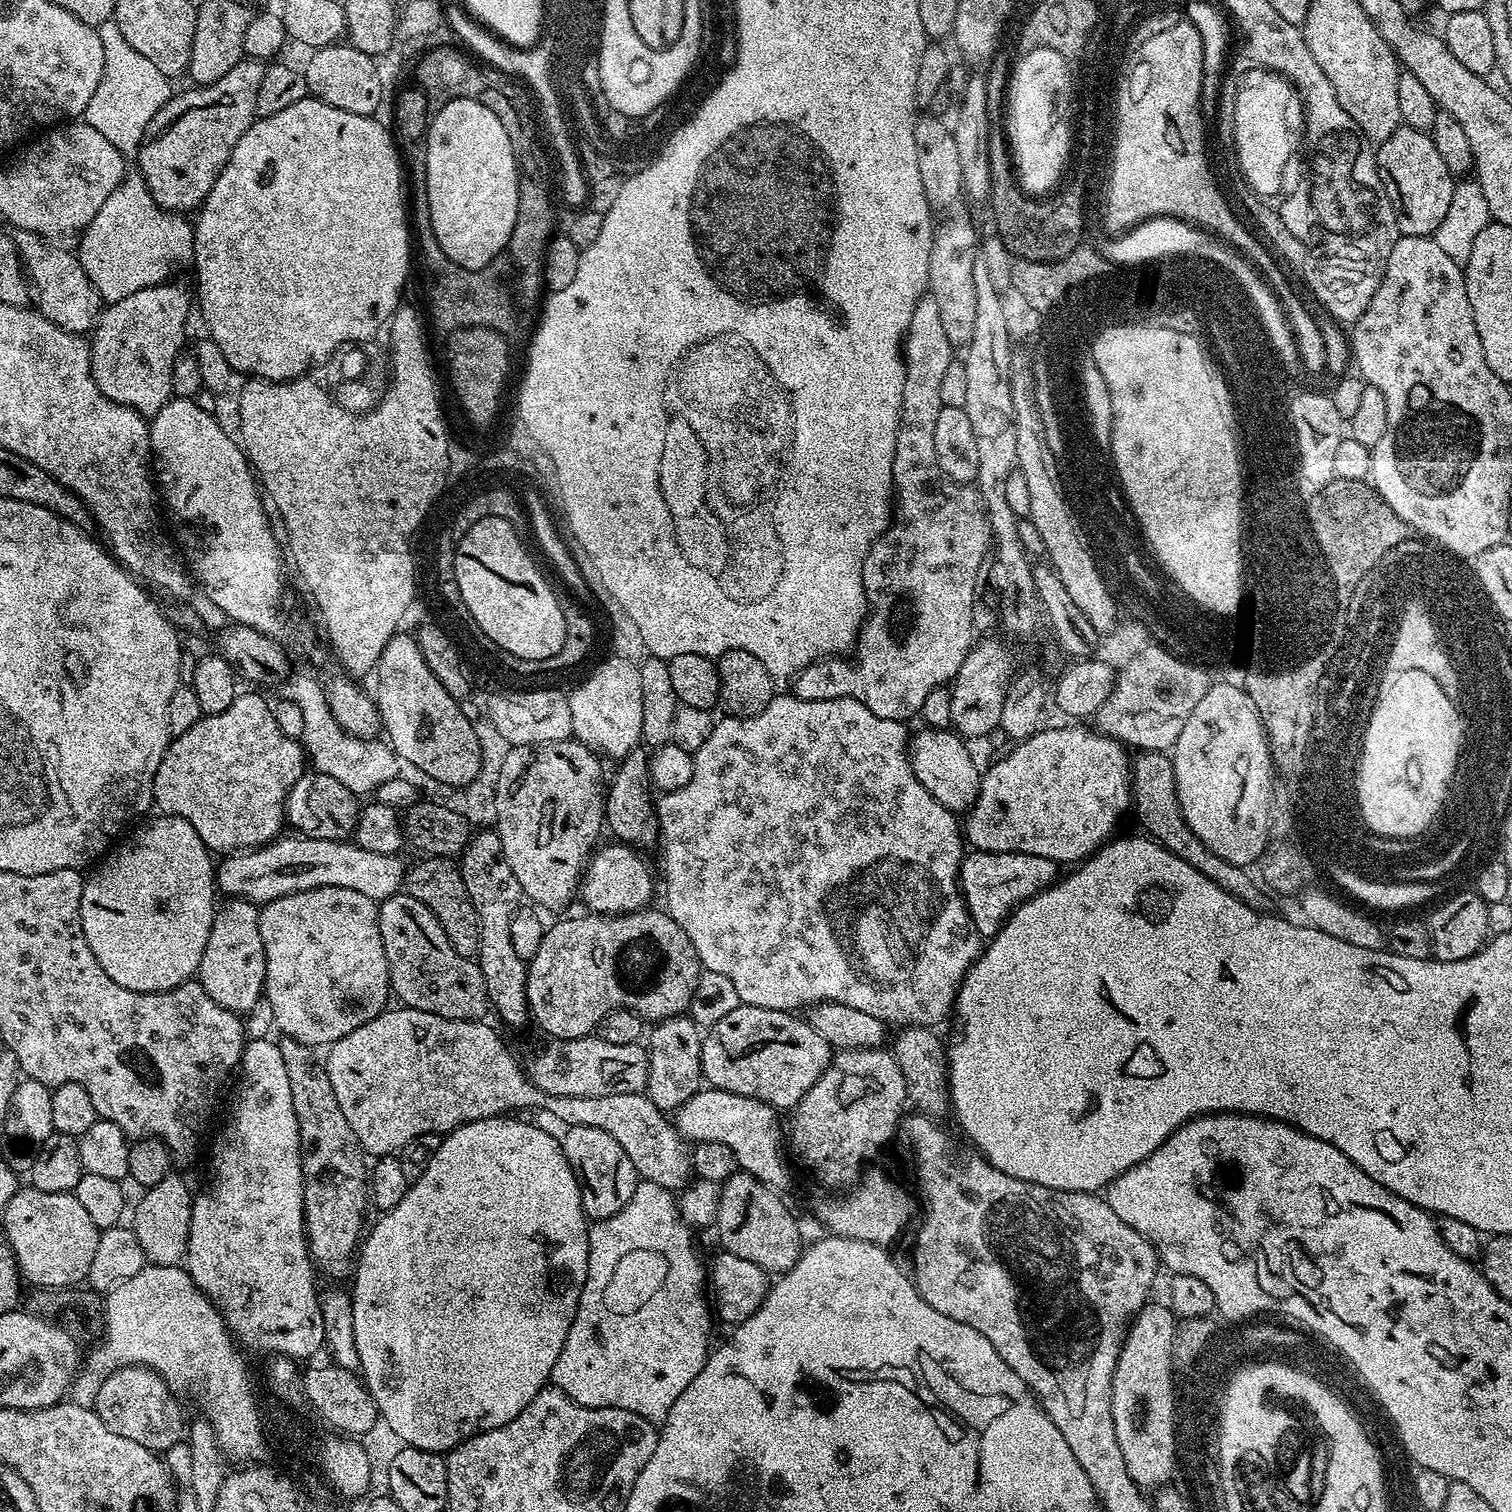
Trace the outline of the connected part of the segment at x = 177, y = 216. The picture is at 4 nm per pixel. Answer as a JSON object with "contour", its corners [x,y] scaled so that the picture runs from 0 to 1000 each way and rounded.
{"contour":[[[92,115],[83,116],[79,122],[69,133],[62,142],[61,146],[52,159],[53,175],[57,179],[60,187],[63,190],[67,199],[73,200],[83,197],[83,194],[89,194],[89,192],[94,192],[100,188],[104,188],[112,185],[116,175],[125,171],[127,169],[127,151],[128,150],[124,142],[116,139],[108,138],[99,128],[95,117]]]}

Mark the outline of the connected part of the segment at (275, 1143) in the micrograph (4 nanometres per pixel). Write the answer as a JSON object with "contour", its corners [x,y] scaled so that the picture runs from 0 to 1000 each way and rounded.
{"contour":[[[165,687],[161,691],[161,697],[157,704],[157,713],[157,717],[152,733],[152,738],[140,761],[139,783],[138,786],[134,790],[130,789],[128,792],[126,816],[124,820],[122,839],[126,843],[126,847],[129,848],[129,850],[137,856],[138,860],[145,866],[146,871],[148,872],[149,876],[151,877],[151,880],[153,882],[157,890],[162,895],[181,894],[179,896],[181,897],[199,901],[198,899],[202,899],[203,897],[208,896],[211,892],[214,892],[215,887],[212,856],[208,851],[208,843],[209,843],[209,841],[206,835],[206,829],[204,827],[203,815],[201,811],[201,786],[202,784],[201,775],[199,773],[200,761],[198,758],[198,745],[197,745],[196,737],[194,734],[194,724],[192,722],[191,709],[189,708],[185,691],[181,688]]]}

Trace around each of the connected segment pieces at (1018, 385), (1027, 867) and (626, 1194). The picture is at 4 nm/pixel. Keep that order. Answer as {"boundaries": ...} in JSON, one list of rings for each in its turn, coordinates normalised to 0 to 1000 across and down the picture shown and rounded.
{"boundaries":[[[[679,245],[671,247],[668,257],[673,287],[672,310],[676,313],[676,316],[679,316],[680,323],[684,321],[688,323],[688,347],[684,350],[685,354],[691,359],[696,378],[698,379],[702,388],[705,388],[705,393],[708,393],[708,396],[710,397],[710,401],[713,401],[713,403],[721,411],[723,419],[733,419],[733,413],[735,413],[735,398],[726,384],[725,377],[722,374],[720,365],[718,364],[718,359],[713,353],[712,346],[702,331],[700,308],[698,300],[692,292],[689,274],[687,273],[683,259],[683,249]]],[[[643,562],[635,569],[634,587],[635,592],[638,593],[638,599],[640,600],[643,612],[646,613],[646,616],[649,620],[655,620],[659,618],[659,616],[666,608],[670,601],[693,587],[699,581],[699,579],[700,572],[698,569],[675,563]]],[[[380,745],[372,756],[374,769],[384,782],[385,798],[390,808],[400,807],[409,803],[409,800],[419,792],[422,782],[419,769],[417,769],[414,761],[411,761],[411,758],[409,758],[409,755],[401,750],[401,747],[395,747],[393,745]]]]}

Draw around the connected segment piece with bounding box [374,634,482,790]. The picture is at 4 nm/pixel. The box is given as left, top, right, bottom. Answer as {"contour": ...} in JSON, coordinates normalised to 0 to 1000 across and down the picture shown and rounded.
{"contour":[[[261,419],[257,421],[252,430],[249,438],[247,448],[249,447],[249,458],[247,462],[249,469],[251,472],[251,481],[256,491],[260,497],[266,499],[269,503],[274,504],[277,509],[289,516],[291,519],[296,519],[299,521],[306,522],[312,518],[315,513],[318,513],[317,508],[317,489],[315,487],[313,477],[306,472],[304,465],[287,448],[284,440],[282,440],[282,435],[279,435],[279,430],[274,423]]]}

